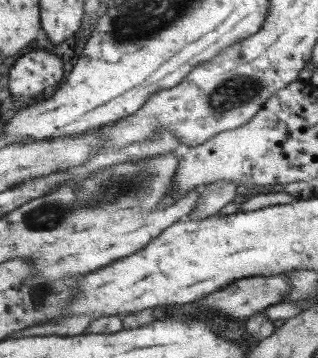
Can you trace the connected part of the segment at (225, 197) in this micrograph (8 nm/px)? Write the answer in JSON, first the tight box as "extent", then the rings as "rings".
{"extent":[187,180,240,220],"rings":[[[221,180],[212,185],[200,186],[198,189],[202,194],[202,200],[199,202],[198,209],[194,209],[187,219],[200,220],[219,213],[232,203],[232,200],[236,200],[238,185],[240,184]]]}

